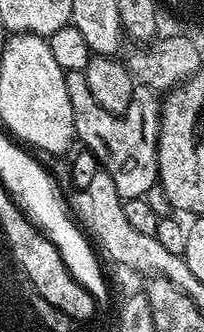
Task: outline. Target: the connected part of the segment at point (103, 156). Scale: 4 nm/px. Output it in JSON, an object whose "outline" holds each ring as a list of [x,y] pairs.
{"outline":[[[83,72],[67,73],[66,90],[70,94],[70,106],[74,110],[79,143],[84,143],[100,159],[99,167],[114,180],[117,192],[124,201],[144,197],[146,190],[158,182],[156,143],[160,129],[161,97],[153,89],[137,83],[130,98],[130,106],[126,106],[121,116],[115,116],[110,114],[110,110],[102,110],[102,106],[94,102]]]}

